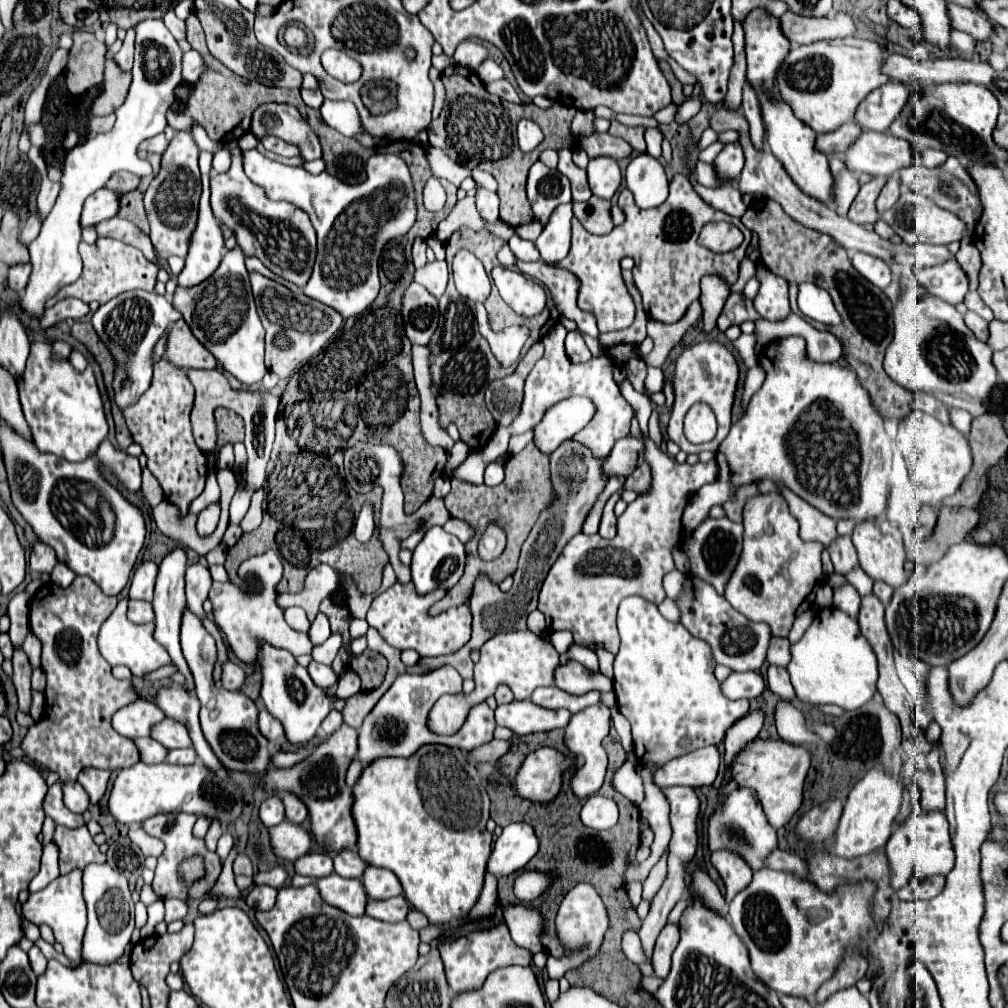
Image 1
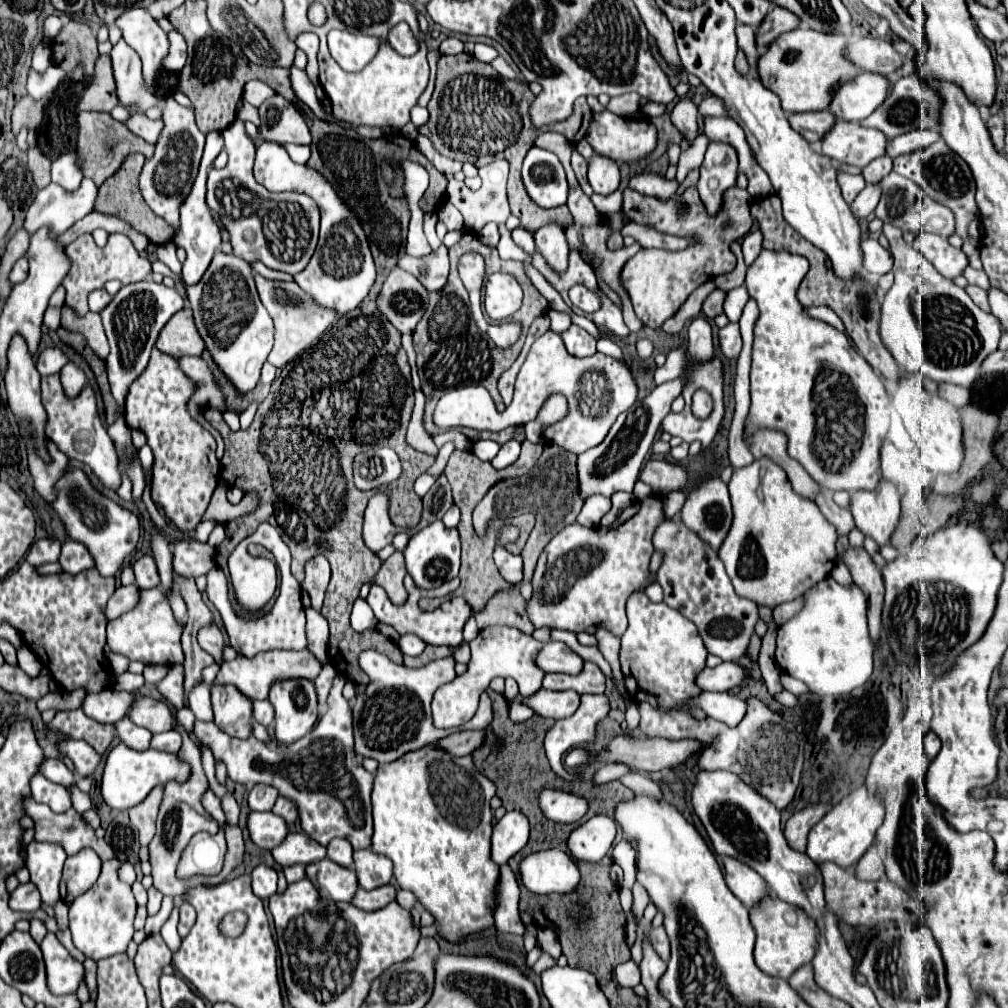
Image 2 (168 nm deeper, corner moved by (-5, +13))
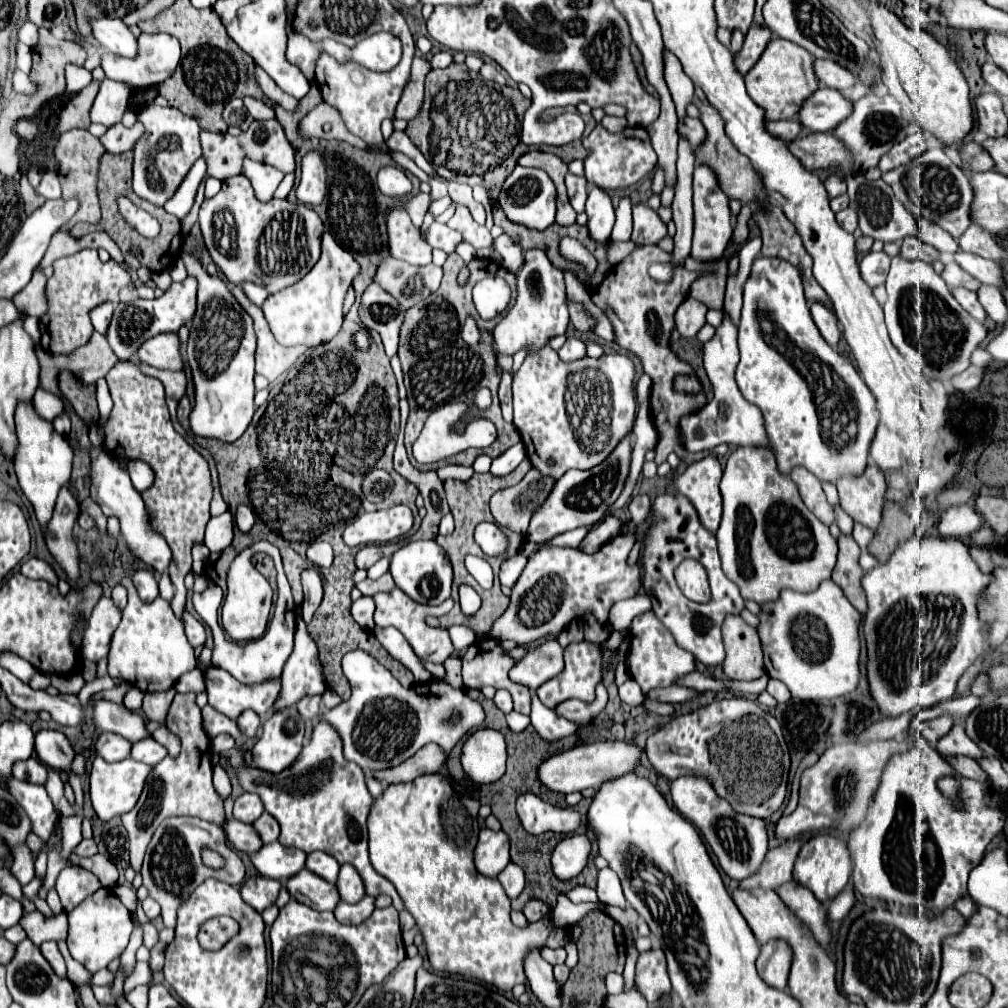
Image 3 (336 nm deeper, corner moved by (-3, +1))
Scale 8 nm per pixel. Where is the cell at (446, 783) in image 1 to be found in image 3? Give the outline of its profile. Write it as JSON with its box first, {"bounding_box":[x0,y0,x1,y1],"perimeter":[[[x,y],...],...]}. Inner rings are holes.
{"bounding_box":[368,773,598,991],"perimeter":[[[442,773],[424,775],[410,783],[388,785],[384,793],[374,801],[368,815],[370,861],[374,869],[396,887],[398,895],[404,901],[404,907],[416,919],[416,925],[420,927],[426,941],[430,965],[436,973],[458,973],[466,980],[486,981],[504,991],[510,991],[516,983],[526,983],[524,957],[530,953],[530,949],[544,946],[550,931],[578,923],[588,911],[596,909],[598,905],[576,905],[566,897],[566,893],[558,893],[558,903],[544,919],[528,925],[526,929],[516,927],[510,921],[510,899],[506,899],[506,893],[498,879],[484,877],[476,871],[474,865],[474,847],[480,833],[478,809],[480,801],[456,793],[452,789],[450,777]]]}

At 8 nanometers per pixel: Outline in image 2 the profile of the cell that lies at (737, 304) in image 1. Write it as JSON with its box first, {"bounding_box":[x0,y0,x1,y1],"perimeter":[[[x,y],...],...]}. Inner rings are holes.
{"bounding_box":[702,289,726,319],"perimeter":[[[714,289],[714,291],[704,299],[704,303],[702,303],[702,315],[704,315],[706,319],[714,319],[716,315],[720,315],[720,313],[722,313],[724,297],[726,297],[724,291]]]}

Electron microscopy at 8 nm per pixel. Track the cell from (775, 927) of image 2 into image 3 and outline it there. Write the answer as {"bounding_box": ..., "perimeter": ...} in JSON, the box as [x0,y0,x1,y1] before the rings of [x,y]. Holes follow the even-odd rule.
{"bounding_box":[756,939,792,989],"perimeter":[[[772,939],[760,947],[756,959],[758,975],[776,989],[786,989],[788,973],[792,965],[792,949],[782,939]]]}

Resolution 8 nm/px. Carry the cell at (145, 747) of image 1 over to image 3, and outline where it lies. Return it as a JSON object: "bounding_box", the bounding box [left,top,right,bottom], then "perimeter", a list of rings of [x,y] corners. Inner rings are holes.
{"bounding_box":[96,733,132,763],"perimeter":[[[102,733],[100,739],[96,741],[96,753],[106,759],[108,763],[116,763],[122,759],[130,757],[132,743],[116,733]]]}

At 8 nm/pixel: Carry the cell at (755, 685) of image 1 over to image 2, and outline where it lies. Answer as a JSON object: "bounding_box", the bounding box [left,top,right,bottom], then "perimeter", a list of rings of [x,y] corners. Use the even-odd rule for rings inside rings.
{"bounding_box":[696,663,746,691],"perimeter":[[[720,663],[714,669],[702,669],[696,677],[696,685],[702,691],[730,691],[732,687],[740,685],[746,677],[744,669],[736,663]]]}

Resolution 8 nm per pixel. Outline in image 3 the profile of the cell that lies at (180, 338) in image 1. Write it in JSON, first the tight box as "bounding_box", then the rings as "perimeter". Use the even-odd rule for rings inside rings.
{"bounding_box":[138,333,184,371],"perimeter":[[[162,333],[148,339],[140,349],[138,357],[142,363],[158,367],[158,369],[172,369],[182,371],[184,361],[180,355],[180,337],[178,333]]]}

